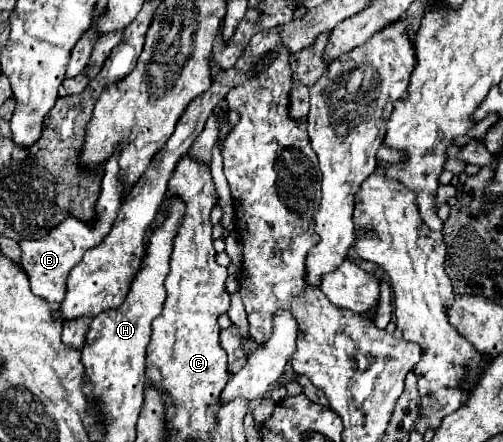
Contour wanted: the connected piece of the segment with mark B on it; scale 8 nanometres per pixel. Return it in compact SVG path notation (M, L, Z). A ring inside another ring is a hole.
M116 152L112 156L112 164L104 166L100 196L96 200L96 220L92 220L92 224L84 224L84 220L76 220L76 216L68 216L68 220L64 220L64 224L58 224L40 240L22 240L20 242L20 248L22 248L20 262L30 278L30 288L36 296L40 296L48 302L60 304L60 300L64 300L64 280L68 278L68 272L80 262L80 258L84 256L86 250L100 244L100 240L104 240L104 236L110 232L110 228L120 212L122 196L126 192L126 184L122 184L122 180L120 180L118 158L120 158L120 154Z

